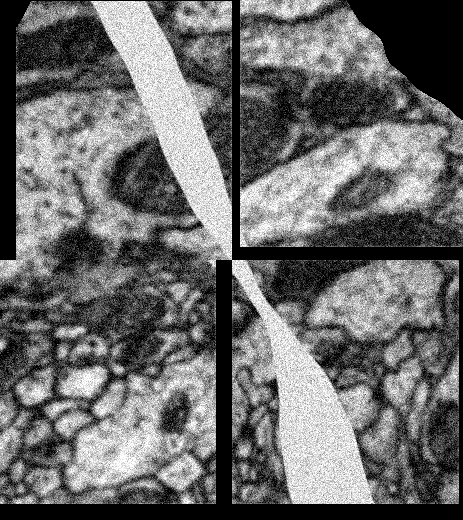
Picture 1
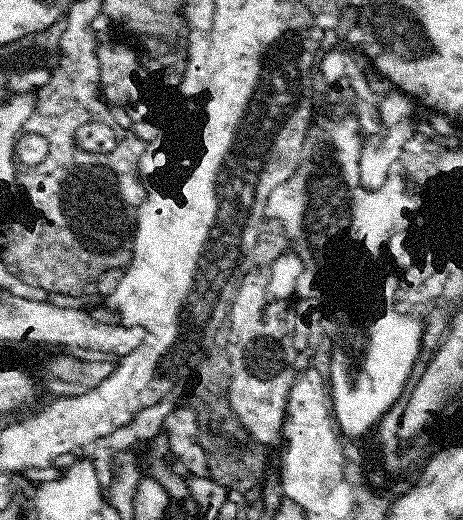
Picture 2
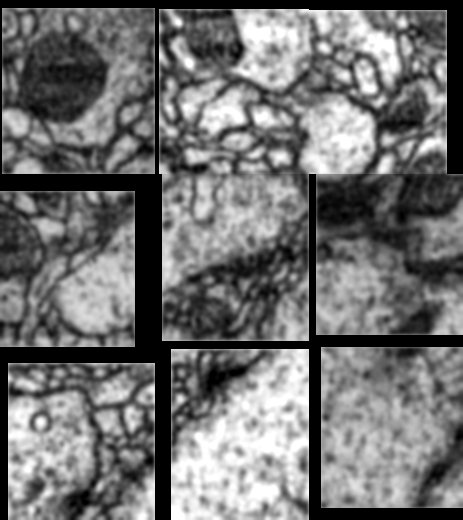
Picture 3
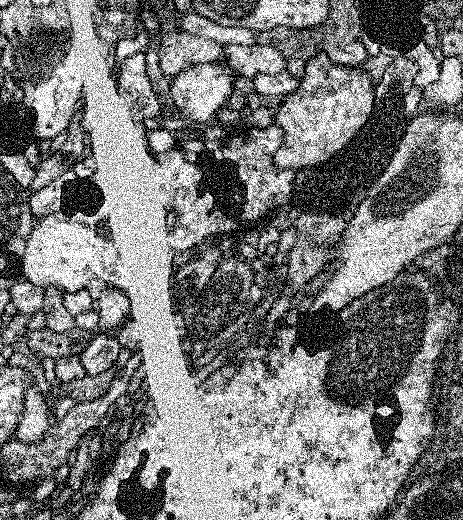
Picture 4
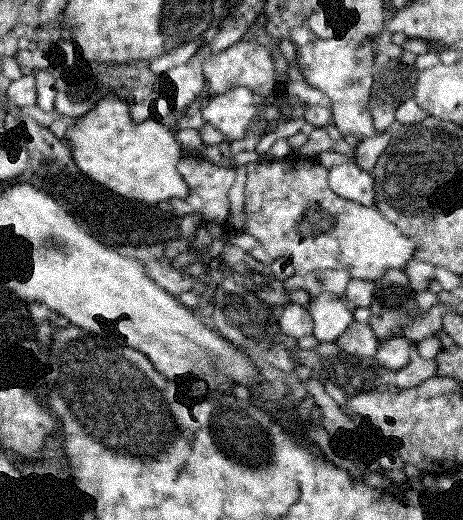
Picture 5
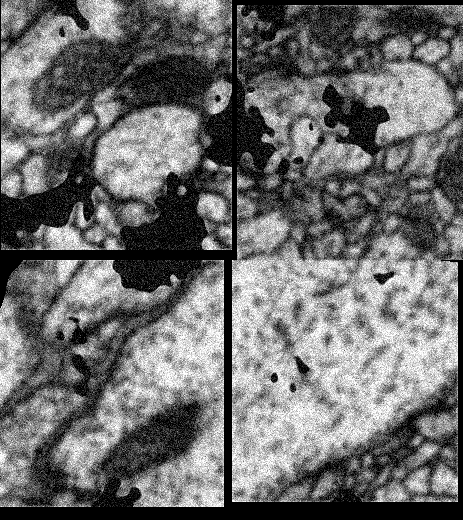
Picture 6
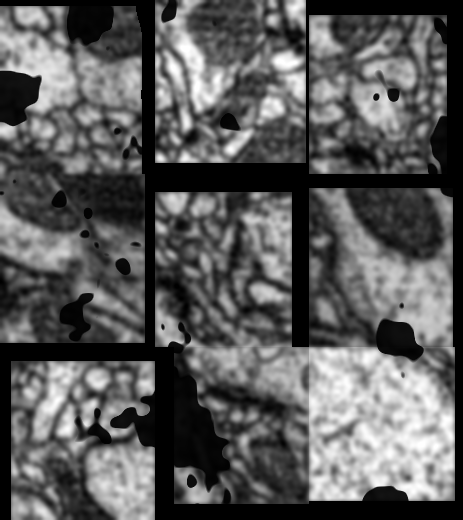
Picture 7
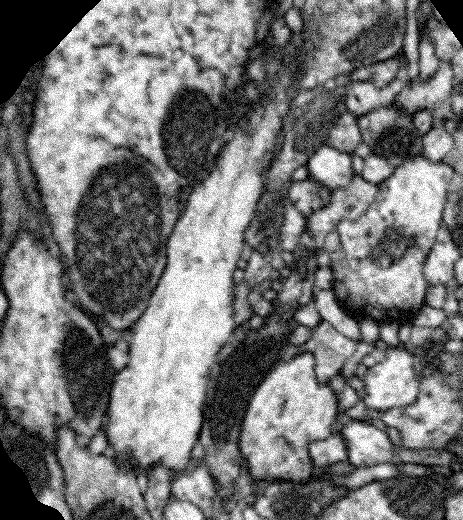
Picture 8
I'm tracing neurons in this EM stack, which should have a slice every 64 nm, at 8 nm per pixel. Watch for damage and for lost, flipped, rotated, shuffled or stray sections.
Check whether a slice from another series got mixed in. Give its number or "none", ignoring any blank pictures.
2

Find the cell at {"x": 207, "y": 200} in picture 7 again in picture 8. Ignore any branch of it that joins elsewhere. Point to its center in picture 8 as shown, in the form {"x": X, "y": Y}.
{"x": 361, "y": 96}

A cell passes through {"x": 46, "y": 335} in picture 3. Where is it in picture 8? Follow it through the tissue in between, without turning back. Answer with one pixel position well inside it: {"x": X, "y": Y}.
{"x": 436, "y": 142}

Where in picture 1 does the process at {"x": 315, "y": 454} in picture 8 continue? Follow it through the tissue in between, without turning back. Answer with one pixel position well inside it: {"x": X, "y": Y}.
{"x": 400, "y": 348}

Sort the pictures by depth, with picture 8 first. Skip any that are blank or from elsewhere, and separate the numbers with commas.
8, 5, 1, 4, 7, 6, 3

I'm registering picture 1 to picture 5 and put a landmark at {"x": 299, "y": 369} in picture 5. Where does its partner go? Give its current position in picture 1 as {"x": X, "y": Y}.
{"x": 55, "y": 323}

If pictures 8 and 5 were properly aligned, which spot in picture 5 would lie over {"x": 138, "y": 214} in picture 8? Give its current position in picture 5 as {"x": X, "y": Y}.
{"x": 152, "y": 411}

